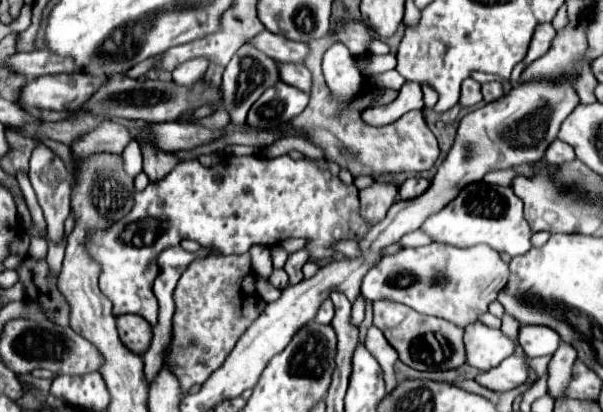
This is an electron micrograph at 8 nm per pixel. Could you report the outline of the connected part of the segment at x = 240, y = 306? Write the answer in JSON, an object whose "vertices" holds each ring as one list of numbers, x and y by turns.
{"vertices":[[250,253,242,255,208,255,202,259,196,259,180,277,176,289,174,289,174,301,176,301,176,313,172,319,172,343,168,347,168,363,178,377,182,391,188,393,192,385,202,385,212,371,216,371,226,355,232,351,240,335,248,329,248,325,260,315,256,295,256,275,250,265]]}

